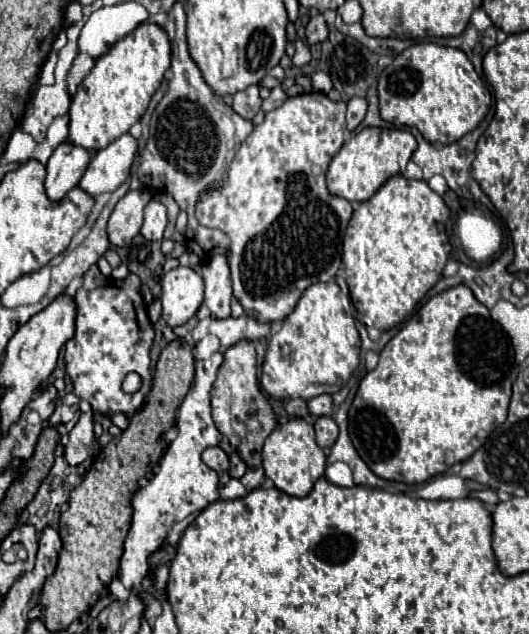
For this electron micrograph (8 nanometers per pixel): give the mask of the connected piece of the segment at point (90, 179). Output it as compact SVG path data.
M122 134L118 140L110 142L106 148L98 150L88 164L80 188L90 196L102 192L114 192L130 174L130 166L136 156L136 138Z

